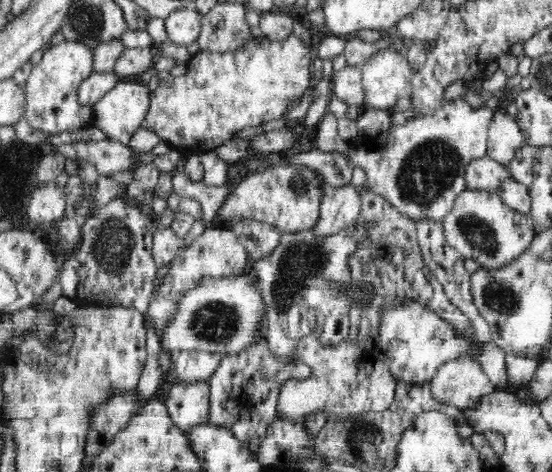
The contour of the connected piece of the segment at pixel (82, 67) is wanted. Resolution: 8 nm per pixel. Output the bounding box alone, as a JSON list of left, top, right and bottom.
[22,40,93,134]

